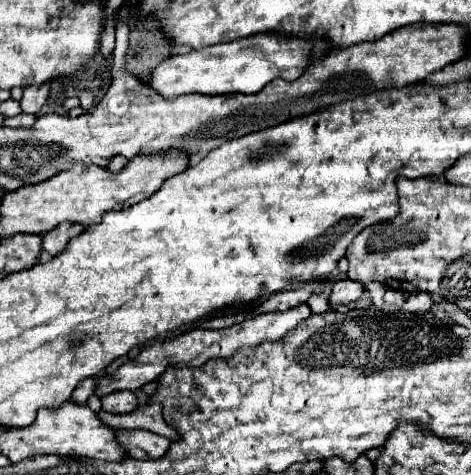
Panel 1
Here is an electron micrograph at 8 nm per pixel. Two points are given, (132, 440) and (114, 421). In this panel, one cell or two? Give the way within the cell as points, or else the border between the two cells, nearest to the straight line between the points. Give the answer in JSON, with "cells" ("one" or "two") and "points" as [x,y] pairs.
{"cells":"two","points":[[117,430],[145,429],[146,431],[151,431],[163,435],[164,437],[167,437],[171,442]]}

